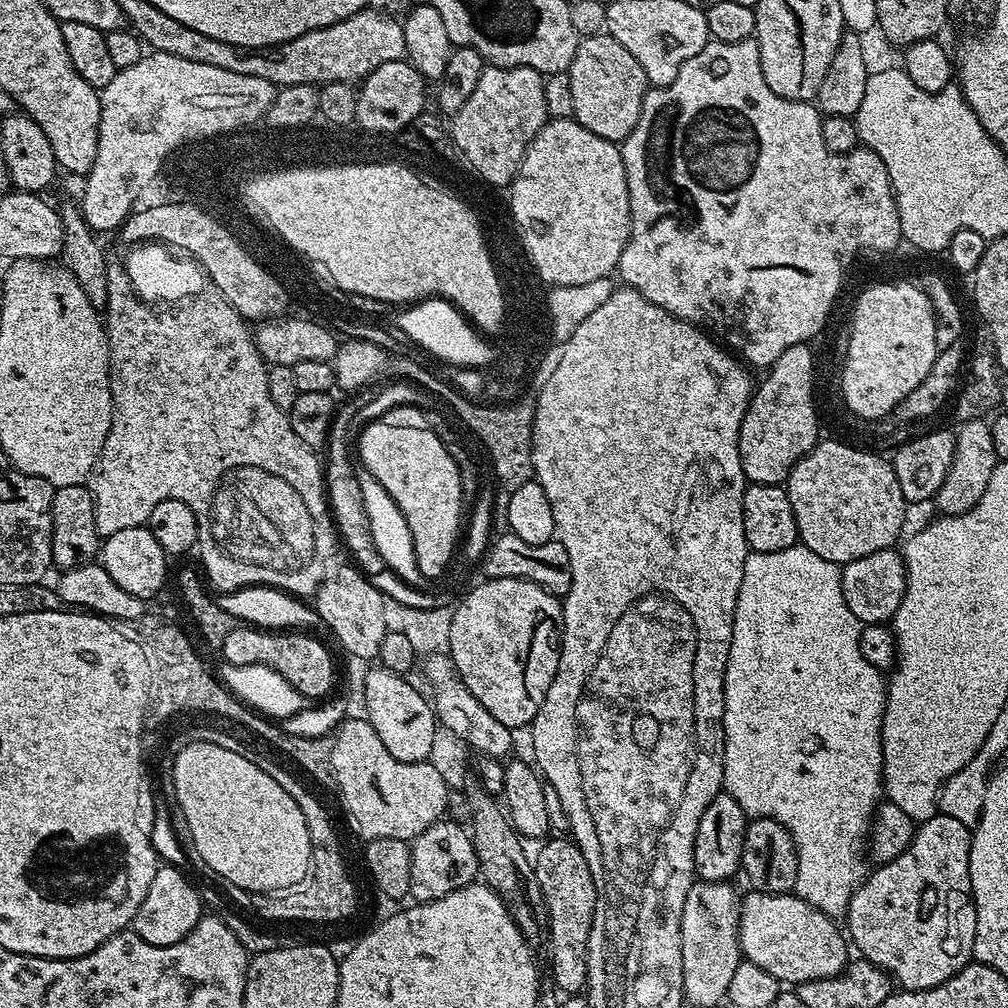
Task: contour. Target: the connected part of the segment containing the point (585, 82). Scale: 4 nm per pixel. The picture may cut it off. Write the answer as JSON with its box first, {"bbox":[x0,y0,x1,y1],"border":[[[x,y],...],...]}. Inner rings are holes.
{"bbox":[567,34,650,142],"border":[[[610,34],[585,36],[576,47],[574,58],[567,71],[570,78],[570,91],[574,97],[572,116],[590,134],[613,142],[623,142],[638,126],[642,114],[644,95],[650,87],[642,66]]]}

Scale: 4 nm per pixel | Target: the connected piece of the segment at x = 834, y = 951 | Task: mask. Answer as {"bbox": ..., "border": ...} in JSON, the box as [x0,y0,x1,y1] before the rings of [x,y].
{"bbox":[738,890,850,986],"border":[[[748,890],[743,893],[740,901],[740,923],[738,925],[740,929],[740,951],[743,959],[754,962],[754,966],[762,966],[762,970],[766,970],[766,974],[774,974],[774,978],[783,982],[788,986],[795,986],[802,982],[810,982],[814,978],[830,978],[836,976],[844,969],[845,964],[849,963],[850,955],[848,956],[848,948],[850,952],[850,944],[846,939],[845,933],[842,931],[833,917],[827,916],[822,910],[818,910],[814,906],[810,906],[804,901],[801,896],[795,894],[776,895],[774,893],[762,893],[758,891]]]}

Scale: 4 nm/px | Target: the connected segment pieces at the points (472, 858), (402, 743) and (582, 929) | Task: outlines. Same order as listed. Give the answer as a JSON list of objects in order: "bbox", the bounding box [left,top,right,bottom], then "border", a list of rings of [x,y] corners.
[{"bbox":[410,818,480,904],"border":[[[441,818],[429,826],[424,833],[411,841],[410,896],[417,904],[434,902],[462,890],[468,884],[477,883],[480,863],[472,845],[469,829],[463,823],[451,818]]]},{"bbox":[366,666,436,763],"border":[[[379,666],[373,667],[366,678],[367,721],[377,731],[386,750],[394,758],[406,763],[427,761],[436,744],[436,714],[429,697],[421,692],[401,673]]]},{"bbox":[534,838,596,994],"border":[[[548,838],[540,846],[534,852],[534,867],[538,886],[548,907],[546,944],[552,947],[554,984],[561,993],[580,994],[588,983],[588,943],[596,909],[594,878],[590,874],[590,866],[586,866],[582,850],[571,839]]]}]

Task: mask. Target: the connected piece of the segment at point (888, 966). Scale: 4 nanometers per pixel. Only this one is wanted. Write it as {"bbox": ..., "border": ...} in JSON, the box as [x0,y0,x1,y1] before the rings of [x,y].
{"bbox":[846,814,976,992],"border":[[[937,814],[930,819],[923,821],[915,829],[915,836],[912,844],[898,858],[894,858],[888,863],[881,863],[876,869],[877,872],[867,877],[864,883],[857,888],[856,893],[850,898],[848,903],[848,911],[846,913],[846,921],[848,920],[848,928],[846,924],[846,932],[850,937],[851,943],[854,945],[861,957],[869,960],[871,964],[876,964],[889,973],[897,985],[901,989],[909,992],[925,992],[927,988],[938,986],[942,982],[946,982],[954,974],[958,974],[973,959],[972,951],[974,950],[974,934],[976,933],[976,903],[972,897],[972,887],[970,886],[970,846],[972,845],[972,833],[962,822],[958,822],[958,818]]]}

